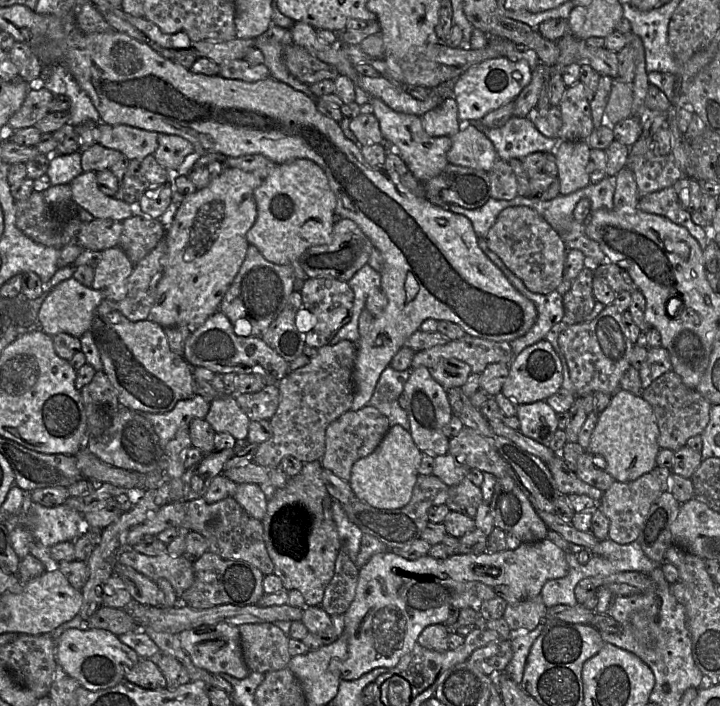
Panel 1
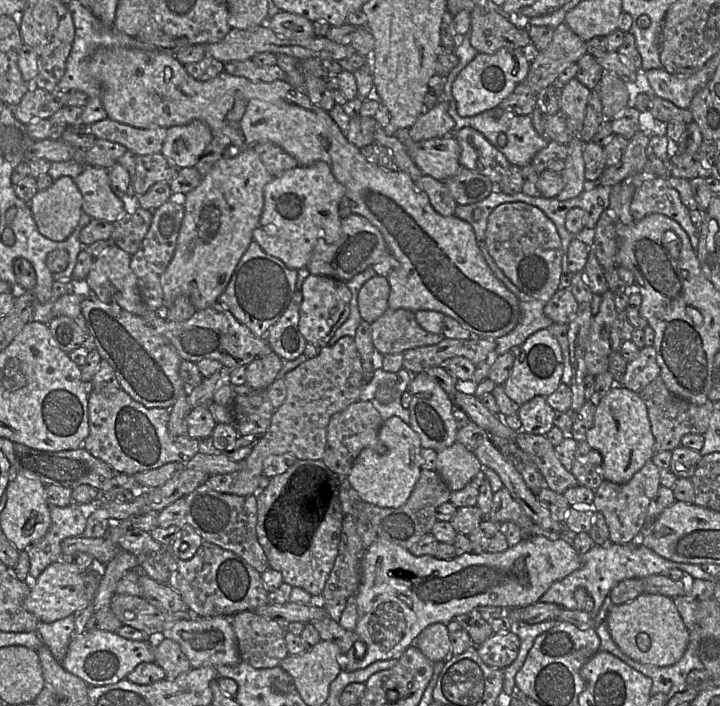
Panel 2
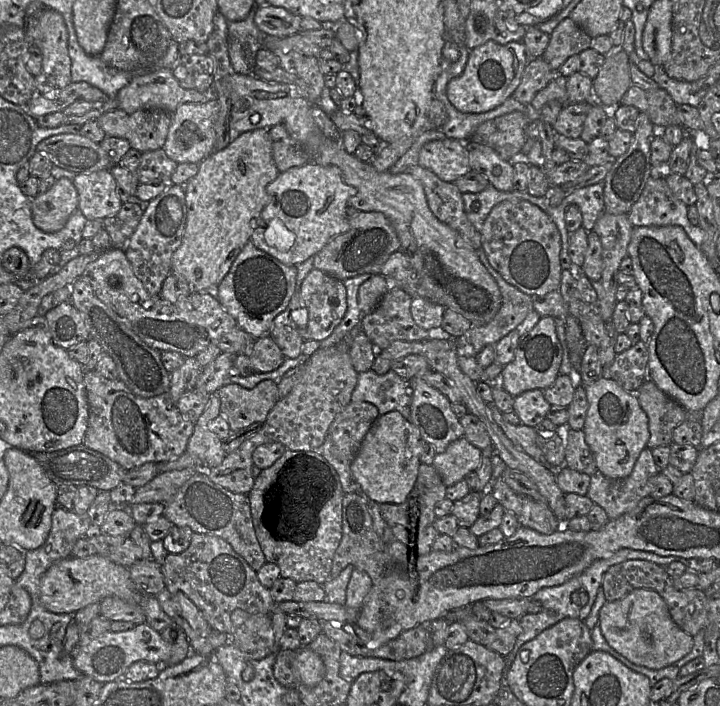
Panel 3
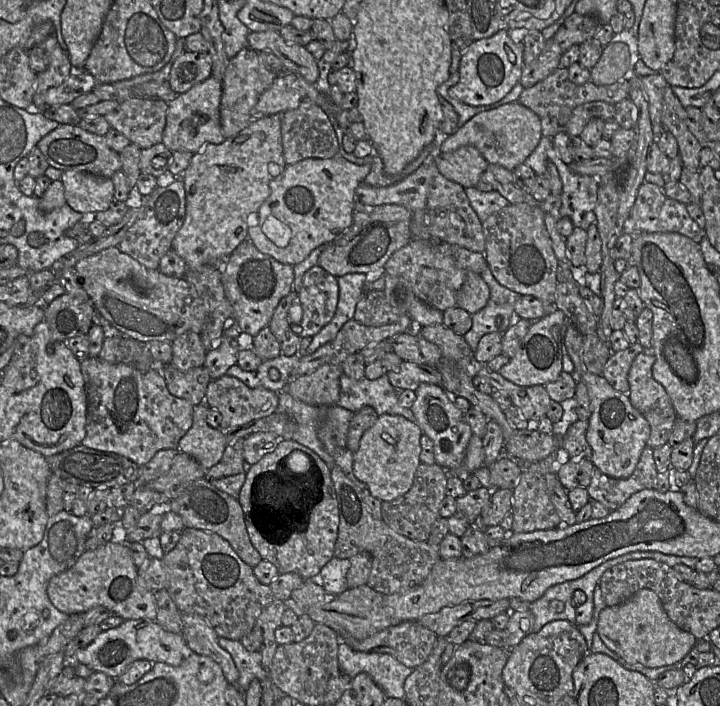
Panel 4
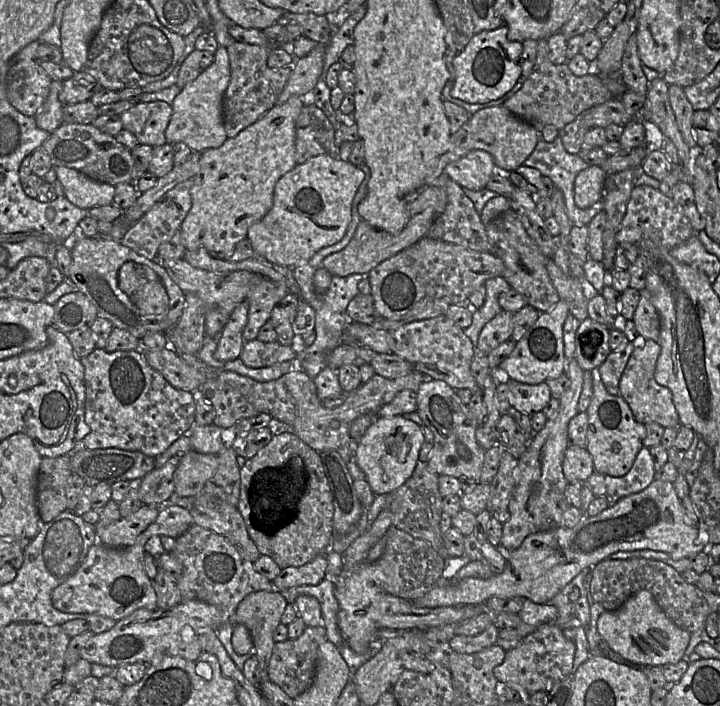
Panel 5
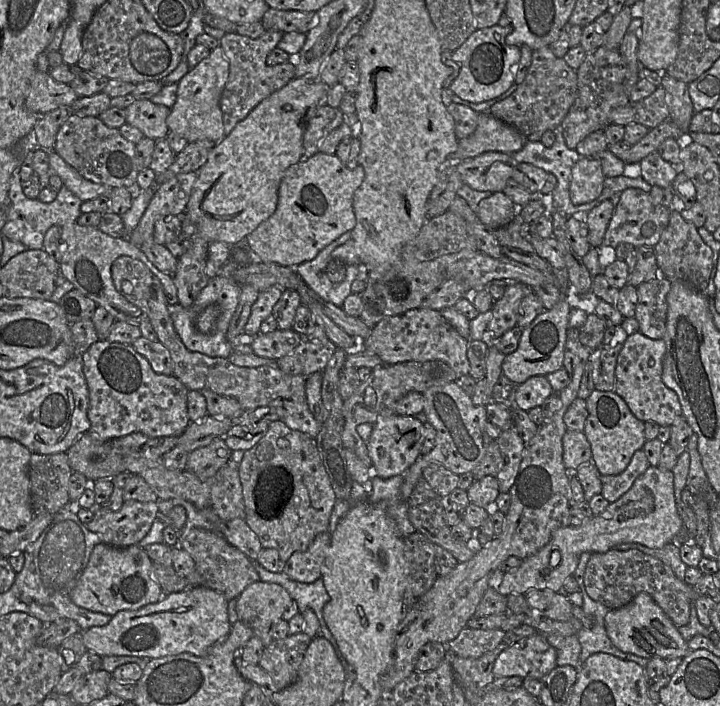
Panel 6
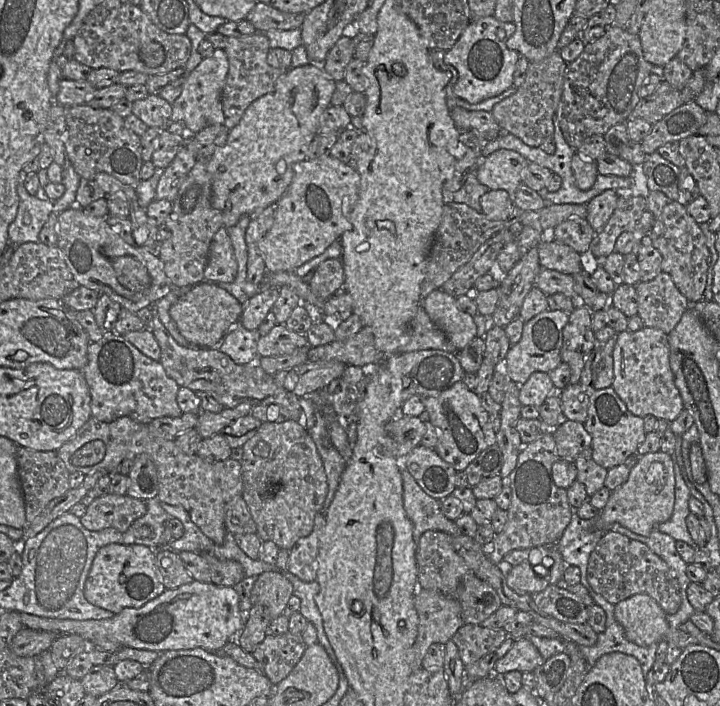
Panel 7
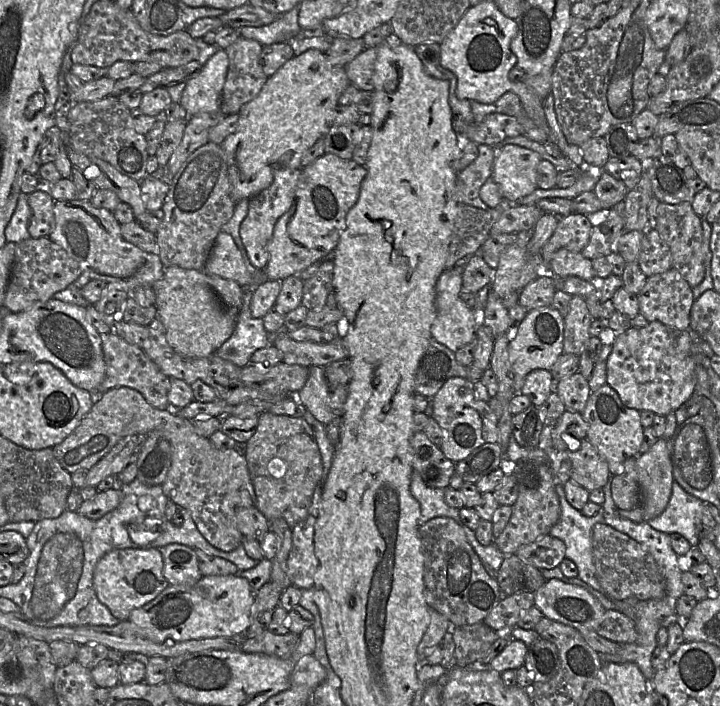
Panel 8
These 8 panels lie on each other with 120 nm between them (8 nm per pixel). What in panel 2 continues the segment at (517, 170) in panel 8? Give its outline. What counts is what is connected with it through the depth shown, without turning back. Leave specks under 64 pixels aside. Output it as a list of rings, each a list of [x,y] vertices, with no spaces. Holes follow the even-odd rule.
[[[398,129],[393,135],[406,147],[408,155],[426,175],[445,182],[460,169],[460,145],[454,135],[414,142],[409,129]]]

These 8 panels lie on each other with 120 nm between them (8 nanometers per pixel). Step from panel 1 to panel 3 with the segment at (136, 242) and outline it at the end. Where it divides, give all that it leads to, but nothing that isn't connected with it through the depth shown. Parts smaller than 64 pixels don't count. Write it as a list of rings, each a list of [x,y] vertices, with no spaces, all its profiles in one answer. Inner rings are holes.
[[[125,202],[116,215],[102,220],[103,229],[107,231],[112,247],[125,250],[128,240],[141,220],[143,212],[144,203],[138,205]]]

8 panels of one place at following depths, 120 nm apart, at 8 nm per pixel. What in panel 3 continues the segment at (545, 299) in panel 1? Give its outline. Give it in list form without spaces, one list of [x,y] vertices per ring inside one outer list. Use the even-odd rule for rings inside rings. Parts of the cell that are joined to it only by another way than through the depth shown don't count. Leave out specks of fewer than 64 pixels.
[[[481,246],[476,250],[480,261],[497,282],[502,295],[502,305],[492,321],[485,325],[473,326],[468,341],[478,354],[486,345],[496,344],[514,329],[522,329],[533,319],[533,299],[517,287],[508,283],[489,263]]]

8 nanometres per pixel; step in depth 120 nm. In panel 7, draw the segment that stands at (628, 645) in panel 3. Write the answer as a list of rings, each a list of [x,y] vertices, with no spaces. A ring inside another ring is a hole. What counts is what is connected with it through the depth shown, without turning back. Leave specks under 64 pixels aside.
[[[635,594],[614,607],[616,621],[623,627],[625,637],[642,647],[666,640],[680,649],[699,644],[694,636],[671,629],[667,614],[647,594]]]

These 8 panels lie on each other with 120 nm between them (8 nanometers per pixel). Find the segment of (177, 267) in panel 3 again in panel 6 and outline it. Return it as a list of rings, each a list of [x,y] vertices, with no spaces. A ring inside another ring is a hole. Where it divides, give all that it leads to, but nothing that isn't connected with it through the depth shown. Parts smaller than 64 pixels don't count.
[[[295,77],[283,88],[260,102],[245,119],[235,126],[229,135],[225,136],[224,139],[219,144],[216,144],[216,146],[209,152],[206,164],[197,171],[197,180],[192,188],[190,200],[185,211],[189,220],[201,233],[203,238],[210,243],[220,241],[225,242],[230,247],[239,246],[246,241],[246,237],[262,222],[274,214],[278,204],[278,191],[281,181],[286,176],[287,169],[301,161],[303,156],[303,137],[307,123],[309,119],[313,117],[317,108],[321,105],[325,105],[323,102],[327,98],[329,89],[330,88],[322,80],[306,80],[304,78]]]

